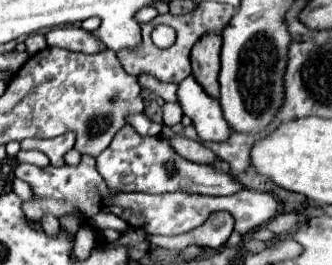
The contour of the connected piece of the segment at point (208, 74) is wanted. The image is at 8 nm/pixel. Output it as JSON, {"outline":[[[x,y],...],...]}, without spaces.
{"outline":[[[204,35],[192,47],[192,75],[202,85],[202,89],[218,99],[218,71],[220,71],[220,35]]]}

